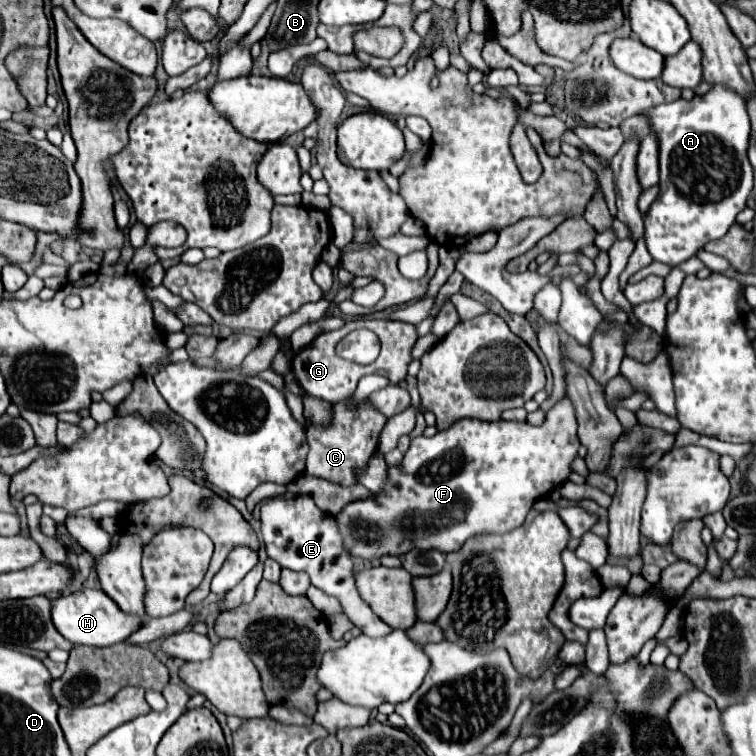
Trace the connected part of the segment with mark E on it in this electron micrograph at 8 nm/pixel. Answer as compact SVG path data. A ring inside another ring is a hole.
M309 495L275 497L275 499L263 501L261 503L261 537L265 543L265 551L271 559L275 559L281 567L287 567L291 571L305 571L311 579L311 585L335 597L341 603L341 609L349 617L349 621L355 627L359 627L365 635L383 637L393 631L361 599L355 585L353 555L345 547L341 531L335 519L331 519L329 513L319 509Z

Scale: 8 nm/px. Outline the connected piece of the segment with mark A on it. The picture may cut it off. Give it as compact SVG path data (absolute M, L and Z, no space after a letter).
M721 83L713 85L703 97L691 101L677 99L649 107L641 115L647 117L649 129L659 141L659 195L645 213L645 245L653 261L665 265L679 265L693 257L705 243L723 237L739 211L747 207L747 197L753 189L753 167L749 167L747 145L749 145L749 115L745 99Z

